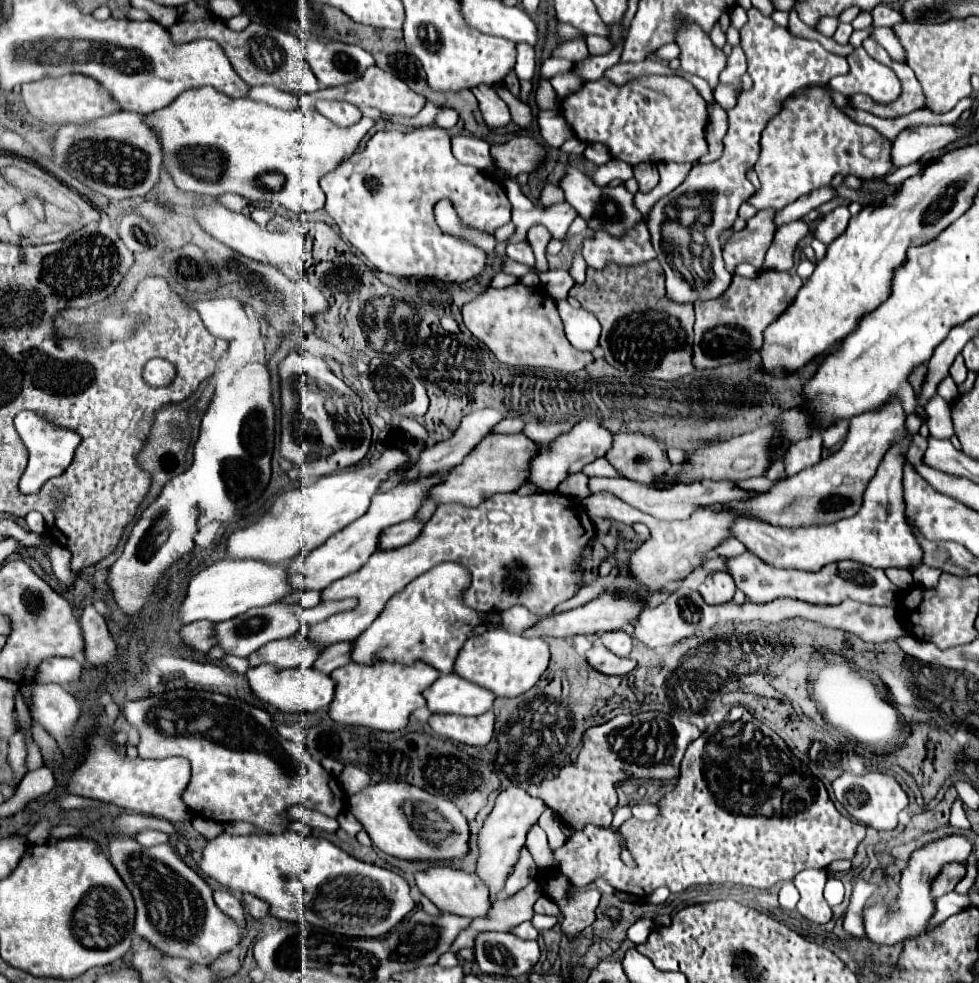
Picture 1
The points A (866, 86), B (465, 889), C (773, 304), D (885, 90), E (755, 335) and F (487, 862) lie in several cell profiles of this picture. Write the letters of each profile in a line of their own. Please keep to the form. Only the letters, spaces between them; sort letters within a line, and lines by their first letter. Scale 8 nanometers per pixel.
A D
B
C E
F

